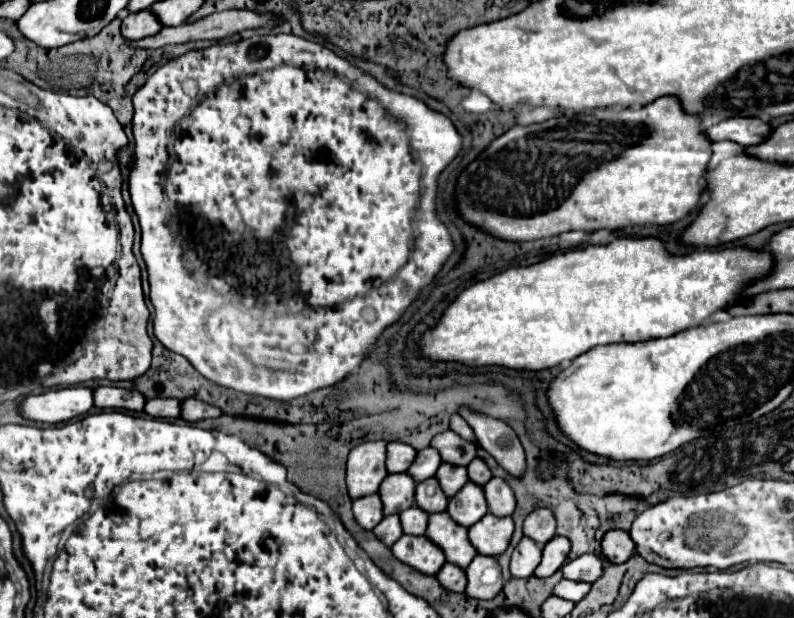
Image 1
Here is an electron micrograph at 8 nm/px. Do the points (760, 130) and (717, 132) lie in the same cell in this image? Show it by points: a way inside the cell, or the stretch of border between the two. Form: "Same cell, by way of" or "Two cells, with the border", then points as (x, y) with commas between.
Same cell, by way of (751, 124)

